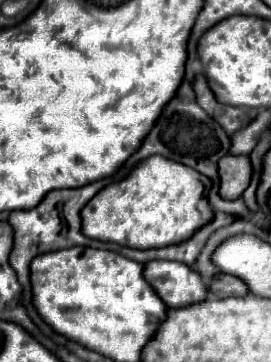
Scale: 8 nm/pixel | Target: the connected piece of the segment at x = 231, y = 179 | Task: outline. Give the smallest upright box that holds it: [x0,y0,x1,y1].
[218,155,252,199]

